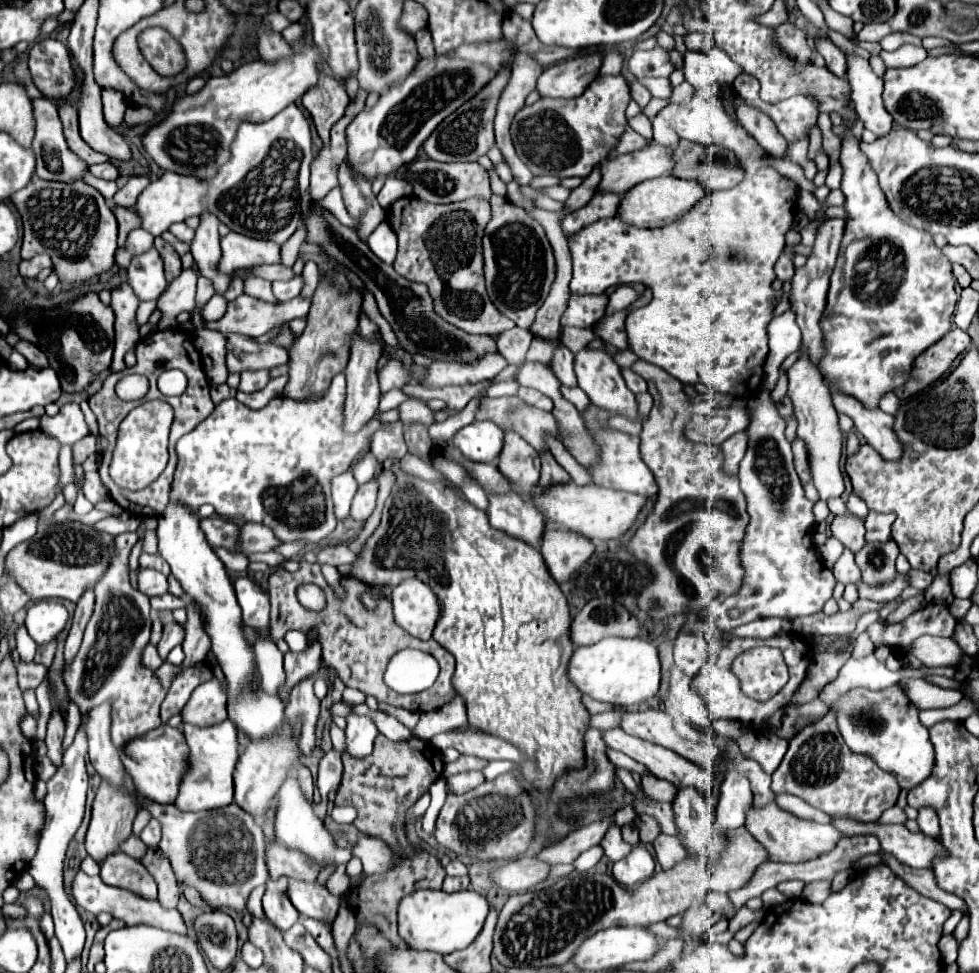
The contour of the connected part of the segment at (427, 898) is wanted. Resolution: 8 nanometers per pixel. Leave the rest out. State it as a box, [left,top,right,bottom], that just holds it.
[398,890,488,954]

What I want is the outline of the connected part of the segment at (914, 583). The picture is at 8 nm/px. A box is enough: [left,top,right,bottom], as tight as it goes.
[908,569,933,590]

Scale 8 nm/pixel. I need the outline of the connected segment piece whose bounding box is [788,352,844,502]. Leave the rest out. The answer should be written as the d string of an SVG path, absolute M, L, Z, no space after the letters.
M806 352L788 370L788 380L790 380L788 392L794 402L794 414L798 420L798 436L806 444L806 452L810 458L810 474L820 494L820 500L826 502L830 498L840 498L844 494L844 478L840 472L840 448L844 434L838 428L838 414L834 410L828 386L824 384L820 370L810 366L810 362L806 362Z

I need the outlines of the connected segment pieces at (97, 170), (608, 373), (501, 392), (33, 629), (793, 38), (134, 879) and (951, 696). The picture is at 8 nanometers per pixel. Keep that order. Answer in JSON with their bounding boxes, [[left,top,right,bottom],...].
[[90,162,118,180],[574,348,644,420],[486,380,520,396],[26,600,68,644],[776,22,812,62],[100,852,158,900],[900,678,962,710]]

